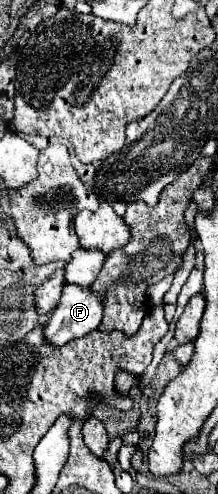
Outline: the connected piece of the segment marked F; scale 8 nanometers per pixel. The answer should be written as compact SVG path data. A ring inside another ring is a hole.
M65 285L61 301L57 305L57 309L53 311L51 319L45 325L45 335L47 339L51 339L51 343L55 345L65 345L77 337L85 337L87 333L91 333L93 329L99 327L101 319L103 319L103 293L95 293L89 287L81 287L81 285Z

